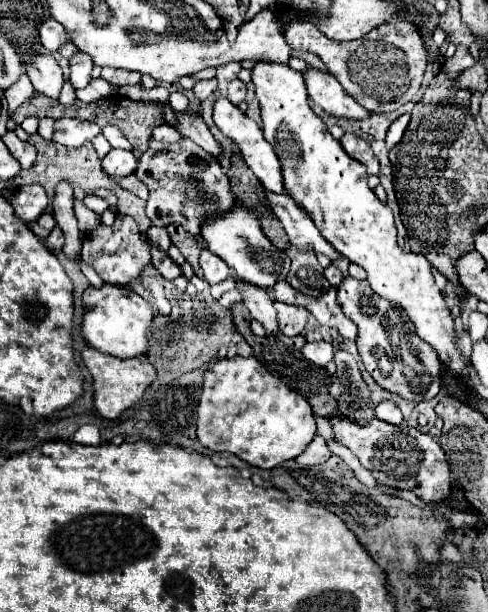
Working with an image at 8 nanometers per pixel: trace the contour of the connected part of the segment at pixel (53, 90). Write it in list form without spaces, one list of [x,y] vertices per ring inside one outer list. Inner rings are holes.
[[[35,55],[31,61],[27,61],[25,73],[29,75],[35,91],[53,99],[59,97],[65,77],[53,55]]]

